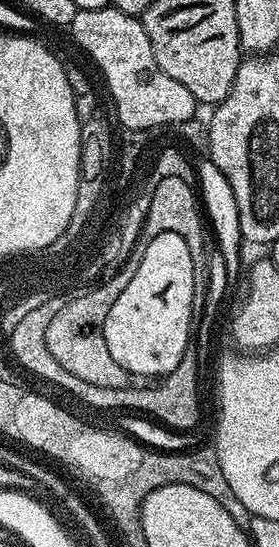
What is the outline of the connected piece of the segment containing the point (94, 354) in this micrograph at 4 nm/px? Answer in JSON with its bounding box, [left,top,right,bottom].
[50,262,140,389]

